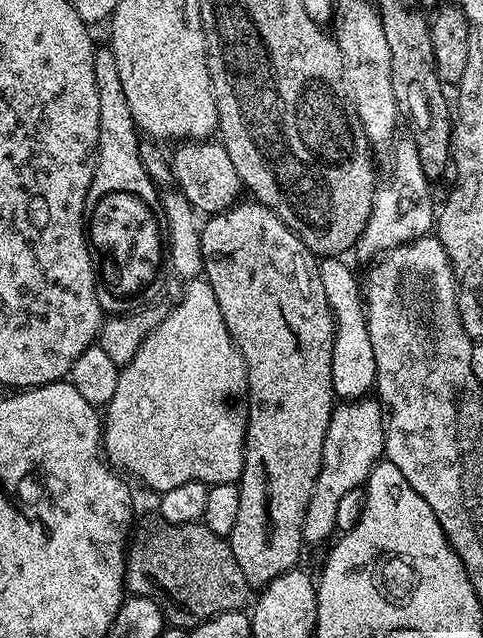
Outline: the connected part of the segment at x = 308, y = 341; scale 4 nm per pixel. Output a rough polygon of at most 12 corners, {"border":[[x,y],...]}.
{"border":[[265,204],[200,225],[245,359],[229,545],[298,567],[333,417],[318,257]]}

